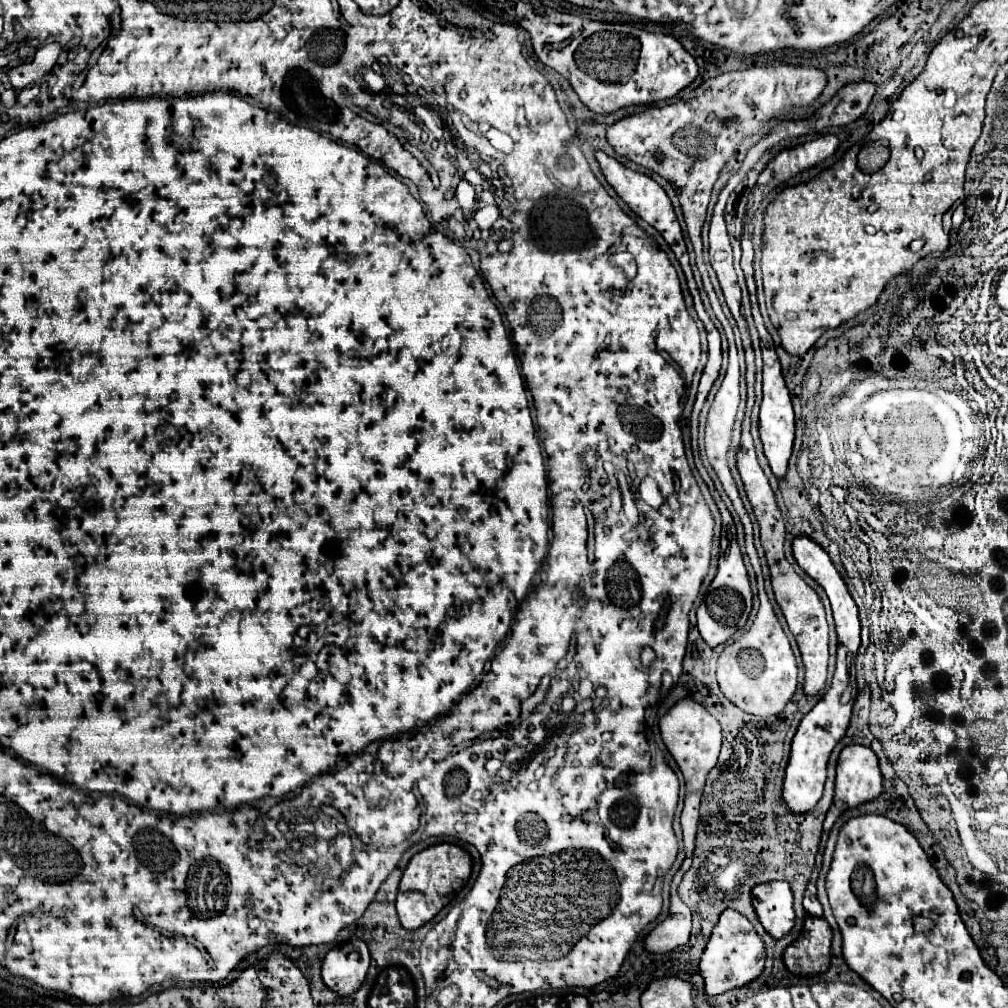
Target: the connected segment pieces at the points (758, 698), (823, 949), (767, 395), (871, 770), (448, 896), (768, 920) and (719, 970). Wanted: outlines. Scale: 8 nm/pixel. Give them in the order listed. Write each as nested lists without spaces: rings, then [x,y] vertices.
[[[745,543],[745,545],[747,545],[747,555],[751,559],[751,565],[757,573],[757,589],[759,589],[761,607],[751,629],[745,635],[741,635],[737,641],[733,641],[731,645],[725,645],[723,653],[719,655],[717,681],[723,695],[731,703],[735,703],[739,709],[757,717],[771,717],[783,711],[783,707],[791,701],[797,689],[797,663],[795,663],[795,655],[791,651],[789,639],[773,613],[773,605],[769,603],[765,595],[763,575],[761,575],[761,565],[759,565],[755,545],[753,543]]]
[[[805,915],[801,935],[785,949],[783,961],[793,975],[813,977],[829,967],[831,927],[823,917]]]
[[[745,237],[741,243],[743,249],[743,257],[741,257],[741,269],[745,273],[747,279],[747,287],[749,287],[749,295],[751,295],[751,307],[753,307],[753,319],[755,325],[759,329],[761,335],[761,349],[763,349],[763,401],[761,401],[761,413],[759,413],[759,435],[763,441],[763,451],[765,457],[773,469],[773,473],[777,477],[783,477],[787,471],[787,461],[791,457],[791,445],[793,445],[793,435],[795,435],[795,419],[793,419],[793,407],[791,407],[791,397],[789,397],[789,389],[785,385],[785,379],[781,375],[781,365],[775,353],[775,345],[773,339],[769,335],[769,331],[765,329],[763,317],[759,313],[759,305],[757,305],[757,293],[755,293],[755,279],[753,279],[753,243]]]
[[[847,745],[837,761],[837,781],[835,781],[835,797],[833,797],[833,805],[827,811],[825,823],[823,823],[823,839],[827,839],[829,829],[833,827],[835,819],[847,809],[847,807],[857,807],[861,803],[873,801],[879,793],[883,791],[883,777],[881,777],[881,769],[879,769],[879,761],[877,755],[865,747],[865,745]]]
[[[453,843],[431,845],[411,857],[397,893],[397,915],[405,929],[417,929],[431,921],[463,887],[463,881],[471,875],[471,855]]]
[[[769,881],[755,885],[751,891],[751,901],[759,923],[773,939],[781,939],[793,929],[793,893],[787,881]]]
[[[723,911],[717,925],[713,927],[713,933],[707,941],[707,947],[701,955],[699,969],[701,977],[705,979],[705,993],[707,995],[721,995],[729,989],[743,987],[757,979],[765,965],[765,945],[761,937],[755,933],[753,925],[737,911]]]

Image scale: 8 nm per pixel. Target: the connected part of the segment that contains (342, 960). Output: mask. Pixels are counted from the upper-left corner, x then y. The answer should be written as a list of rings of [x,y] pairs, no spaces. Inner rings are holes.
[[[351,939],[345,945],[333,947],[323,959],[323,981],[325,985],[339,993],[351,995],[365,981],[369,969],[369,949],[365,941]]]

